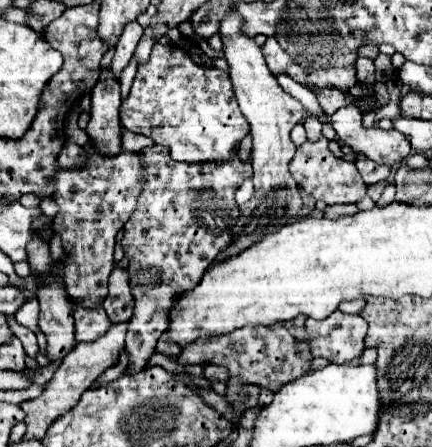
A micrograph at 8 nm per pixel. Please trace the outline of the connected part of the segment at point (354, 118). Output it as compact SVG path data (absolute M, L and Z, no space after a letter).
M355 105L341 107L329 117L329 123L345 145L349 145L357 155L365 155L379 165L397 167L411 153L411 145L403 133L395 129L385 131L363 127L362 113Z

